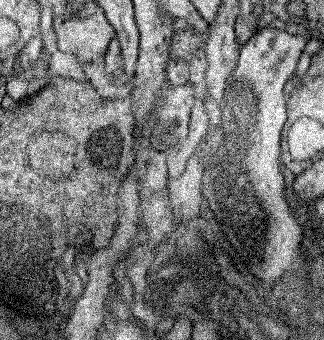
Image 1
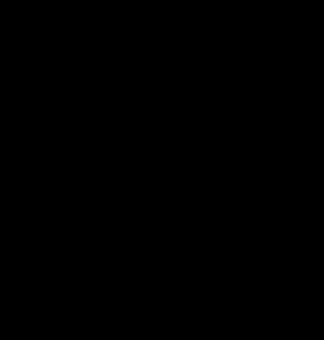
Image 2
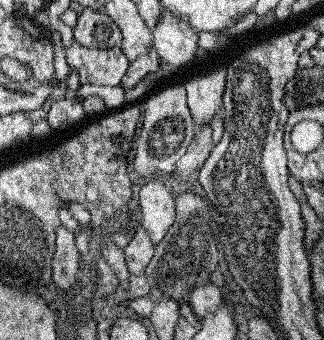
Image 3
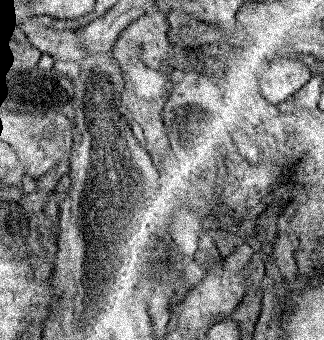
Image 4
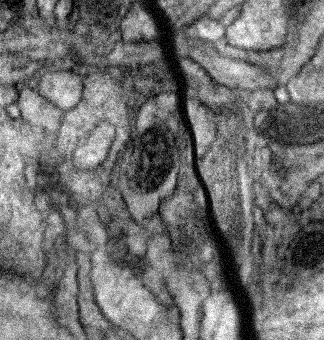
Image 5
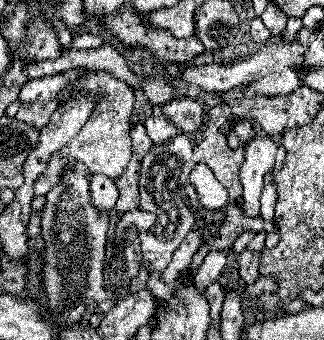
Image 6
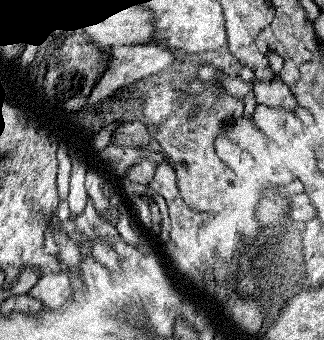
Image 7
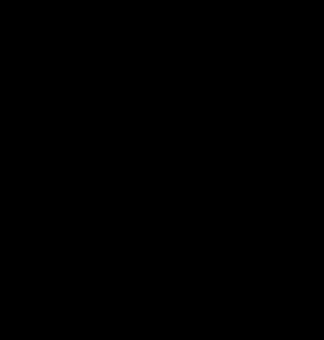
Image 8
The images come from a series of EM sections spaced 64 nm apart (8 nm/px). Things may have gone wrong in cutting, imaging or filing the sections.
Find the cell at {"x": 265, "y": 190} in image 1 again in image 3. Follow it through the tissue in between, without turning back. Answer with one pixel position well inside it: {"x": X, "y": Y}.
{"x": 261, "y": 231}

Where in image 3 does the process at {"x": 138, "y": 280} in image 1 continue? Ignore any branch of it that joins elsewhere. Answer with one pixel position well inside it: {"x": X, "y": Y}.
{"x": 139, "y": 253}

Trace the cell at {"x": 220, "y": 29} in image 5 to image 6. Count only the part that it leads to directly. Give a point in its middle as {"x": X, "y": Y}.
{"x": 85, "y": 41}

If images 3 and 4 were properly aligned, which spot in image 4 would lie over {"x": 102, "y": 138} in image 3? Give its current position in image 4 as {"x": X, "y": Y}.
{"x": 240, "y": 139}

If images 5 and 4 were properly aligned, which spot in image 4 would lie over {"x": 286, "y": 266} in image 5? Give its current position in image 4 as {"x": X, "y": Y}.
{"x": 35, "y": 233}

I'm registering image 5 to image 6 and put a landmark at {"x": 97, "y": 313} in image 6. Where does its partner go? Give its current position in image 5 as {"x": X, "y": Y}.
{"x": 208, "y": 269}

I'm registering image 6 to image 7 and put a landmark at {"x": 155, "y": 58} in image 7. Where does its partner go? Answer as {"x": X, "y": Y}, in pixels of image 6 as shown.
{"x": 145, "y": 22}

